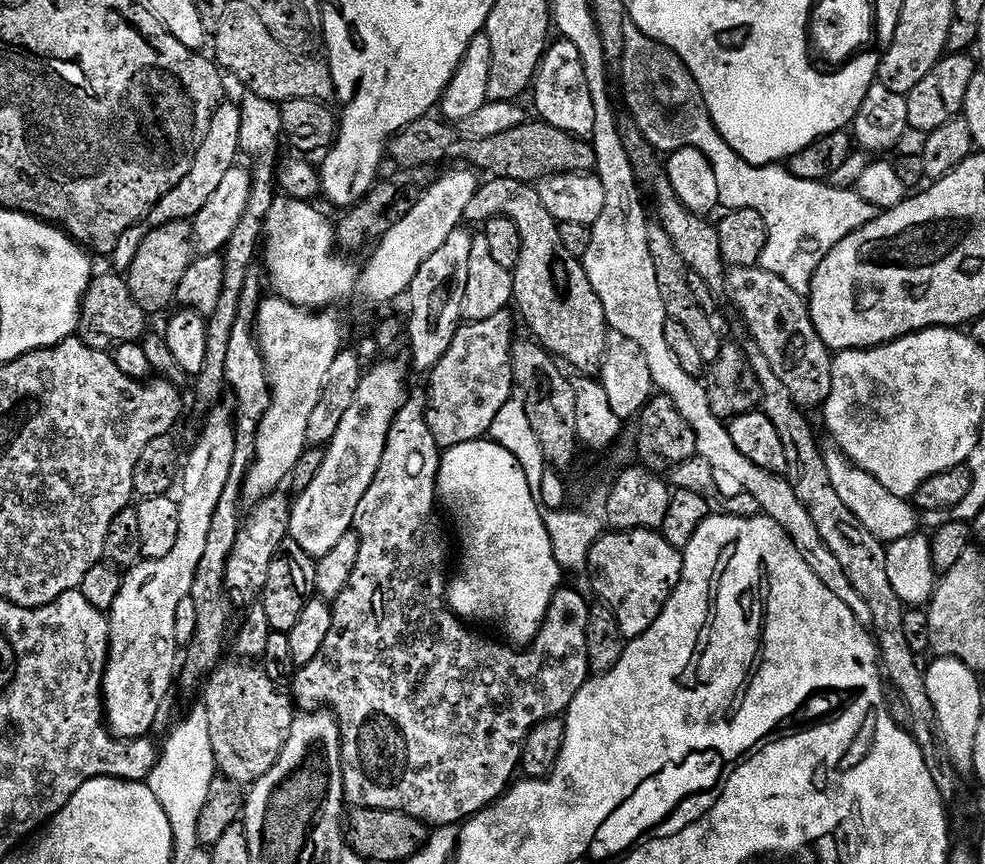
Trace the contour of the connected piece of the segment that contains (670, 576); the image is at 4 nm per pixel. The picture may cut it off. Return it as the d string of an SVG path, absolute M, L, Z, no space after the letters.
M639 528L633 532L605 531L594 542L586 564L593 594L611 610L625 641L630 641L646 634L670 602L682 578L684 558L681 549L670 546L659 531Z

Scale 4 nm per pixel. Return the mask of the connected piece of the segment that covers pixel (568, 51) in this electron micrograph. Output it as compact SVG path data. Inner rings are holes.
M560 38L549 43L548 51L540 59L540 68L536 71L534 93L536 92L536 112L543 123L558 130L566 130L572 136L591 137L594 130L594 98L590 98L590 86L586 86L586 70L582 70L582 58L577 48L569 40Z

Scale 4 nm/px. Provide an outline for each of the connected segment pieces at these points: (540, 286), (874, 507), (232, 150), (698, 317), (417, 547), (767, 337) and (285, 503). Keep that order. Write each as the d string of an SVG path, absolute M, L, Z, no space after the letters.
M501 176L485 179L466 206L463 218L469 225L480 226L494 219L495 216L510 218L510 222L518 226L518 234L522 234L522 258L518 258L518 266L512 272L512 299L518 316L520 311L519 319L521 321L524 319L528 323L529 330L533 332L529 333L536 343L541 344L547 352L551 352L557 361L563 362L569 369L577 368L578 371L584 372L580 374L585 377L595 377L604 366L604 355L608 349L610 329L606 310L602 310L602 298L598 298L598 294L594 294L594 286L590 286L590 278L586 274L581 257L570 254L570 250L566 250L562 242L560 224L550 214L550 210L542 206L539 187Z
M828 446L823 449L822 453L826 471L830 474L830 483L834 485L838 498L842 498L842 502L851 510L854 518L858 518L858 522L862 522L862 526L866 526L866 530L870 530L874 538L878 538L885 545L890 545L895 540L904 539L917 531L915 528L918 512L908 500L890 494L886 486L882 486L882 482L866 474L866 470L858 467L839 448Z
M221 102L218 110L214 110L214 118L210 118L210 130L206 130L206 142L202 142L202 146L198 146L194 166L190 166L190 174L186 174L186 178L182 178L182 182L178 182L178 186L174 186L174 190L170 190L170 194L166 194L160 199L154 206L154 210L150 210L148 219L143 220L141 224L135 224L130 230L126 230L126 234L122 234L122 239L118 241L118 246L114 246L110 263L116 267L113 269L117 273L127 273L128 267L134 262L134 254L138 254L138 246L142 246L142 242L146 242L146 234L150 234L154 228L166 226L175 220L191 221L197 216L202 210L202 206L206 206L206 202L210 202L214 190L218 190L218 186L222 186L222 178L226 178L226 174L230 174L230 170L237 167L239 160L236 159L241 159L242 156L240 151L242 114L239 103L228 103Z
M658 222L648 225L648 241L650 242L650 258L654 258L654 274L658 274L658 294L662 294L662 302L668 311L668 319L678 322L690 334L690 339L697 344L698 350L702 354L705 365L711 366L718 362L722 339L716 333L716 328L712 325L713 317L702 306L698 306L698 301L694 299L694 293L690 291L690 278L686 262L682 262L682 254L674 250L674 242L670 242L670 234Z
M409 395L405 400L402 410L398 410L398 414L394 418L394 422L390 426L390 434L386 438L386 450L382 454L382 462L378 466L378 474L374 474L374 482L370 482L370 490L366 490L366 494L362 494L362 502L358 502L358 510L356 511L356 523L354 531L356 537L360 540L360 549L358 550L358 566L354 566L354 574L350 574L350 582L346 586L346 590L342 590L342 594L332 604L332 625L330 626L330 634L326 634L326 642L322 642L322 650L318 650L318 654L314 654L314 662L299 665L296 677L291 682L290 692L294 697L294 704L297 709L304 712L318 712L327 710L332 713L340 722L340 745L342 746L342 762L344 763L344 798L349 805L356 808L381 808L382 810L394 810L395 812L405 812L407 816L413 816L416 820L422 820L429 826L439 825L459 825L461 822L467 822L472 817L483 812L486 808L491 808L505 792L508 791L513 783L514 777L520 768L520 759L524 753L524 743L530 733L536 729L537 724L541 724L543 720L549 720L555 716L563 717L567 713L570 702L574 702L574 694L578 694L578 690L582 690L582 686L590 679L590 669L588 666L588 655L586 654L586 626L588 625L588 614L590 604L584 601L584 596L580 592L571 592L567 586L561 587L554 594L554 598L548 607L548 613L544 619L544 625L540 628L540 632L531 644L527 645L523 650L517 650L515 647L509 646L507 643L500 642L495 644L492 640L487 640L484 636L479 636L479 631L473 630L465 621L452 613L452 609L448 607L448 581L450 579L450 564L448 568L448 544L444 541L444 532L440 529L440 520L436 517L436 508L438 512L438 497L436 494L436 479L438 478L438 470L440 469L440 458L442 455L441 448L436 445L434 434L430 430L428 420L424 416L426 400L423 395Z
M759 266L731 269L726 276L727 292L752 335L751 343L766 354L774 374L782 378L782 386L786 386L793 402L802 410L819 409L832 393L834 356L814 326L807 299L800 296L798 290L786 286L778 274L770 274Z
M283 491L275 492L251 509L252 517L243 521L238 538L234 542L234 550L230 550L230 558L226 562L225 589L231 599L252 600L261 595L266 586L266 578L270 574L270 562L280 553L284 540L289 539L290 518L293 501L284 497Z

